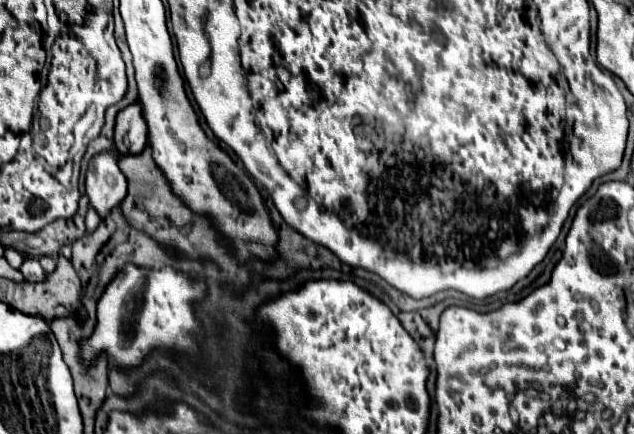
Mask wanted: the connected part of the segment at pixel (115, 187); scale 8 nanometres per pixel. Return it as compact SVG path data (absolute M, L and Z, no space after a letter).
M117 151L99 153L99 157L93 157L85 187L89 205L99 213L101 219L105 219L107 213L111 213L111 209L125 199L127 179L117 165Z

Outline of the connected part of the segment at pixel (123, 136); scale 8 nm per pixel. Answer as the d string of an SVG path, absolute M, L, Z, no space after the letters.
M139 103L129 105L117 115L115 123L115 149L121 155L137 155L147 145L147 125L141 115Z

